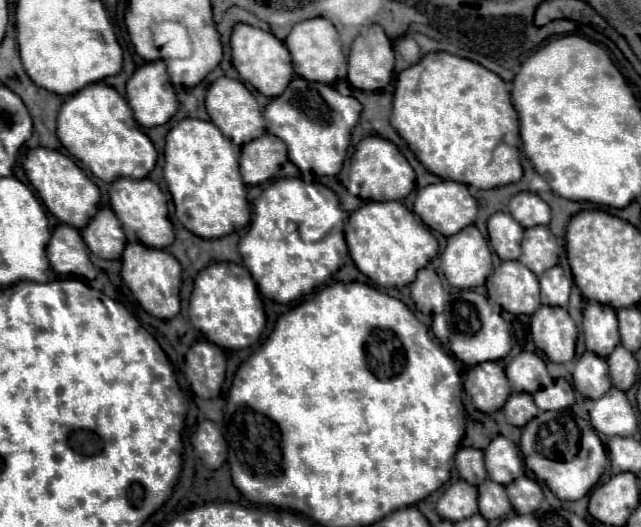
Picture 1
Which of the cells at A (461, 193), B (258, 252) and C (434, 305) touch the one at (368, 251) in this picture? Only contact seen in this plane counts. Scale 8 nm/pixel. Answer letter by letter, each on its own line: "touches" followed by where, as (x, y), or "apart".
A: touches (421, 220)
B: touches (344, 237)
C: touches (417, 272)

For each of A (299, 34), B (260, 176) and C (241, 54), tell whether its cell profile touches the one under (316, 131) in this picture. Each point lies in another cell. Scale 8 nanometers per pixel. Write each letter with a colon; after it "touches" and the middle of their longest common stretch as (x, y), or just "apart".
A: touches (309, 80)
B: touches (280, 140)
C: touches (284, 89)

